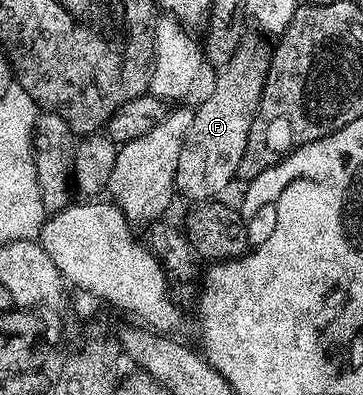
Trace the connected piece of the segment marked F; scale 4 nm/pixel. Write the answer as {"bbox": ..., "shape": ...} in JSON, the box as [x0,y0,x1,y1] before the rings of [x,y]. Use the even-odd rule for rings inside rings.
{"bbox":[175,38,270,205],"shape":[[[245,38],[237,47],[234,57],[228,66],[219,72],[216,84],[212,87],[212,95],[201,101],[200,107],[194,110],[194,121],[190,121],[190,133],[186,133],[186,141],[178,153],[178,169],[176,170],[175,190],[180,191],[196,205],[205,201],[215,200],[232,183],[232,178],[237,178],[240,162],[246,153],[246,141],[250,137],[250,125],[260,107],[260,98],[264,82],[268,80],[268,60],[270,58],[269,44],[264,44],[263,38]]]}

